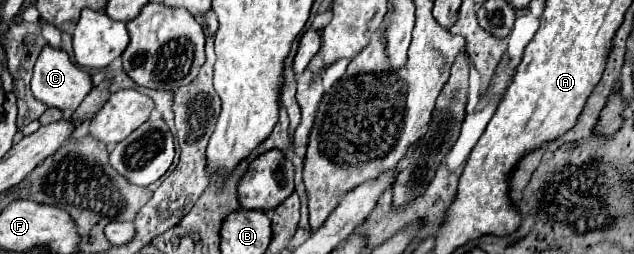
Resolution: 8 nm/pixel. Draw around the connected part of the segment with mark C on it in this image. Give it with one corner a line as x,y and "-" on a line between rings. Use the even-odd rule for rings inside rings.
50,45
44,47
44,51
40,53
34,65
34,75
32,75
32,95
38,101
42,101
48,107
56,107
56,109
72,113
82,103
82,99
90,93
90,89
92,89
90,75
78,65
74,65
66,51
52,49

